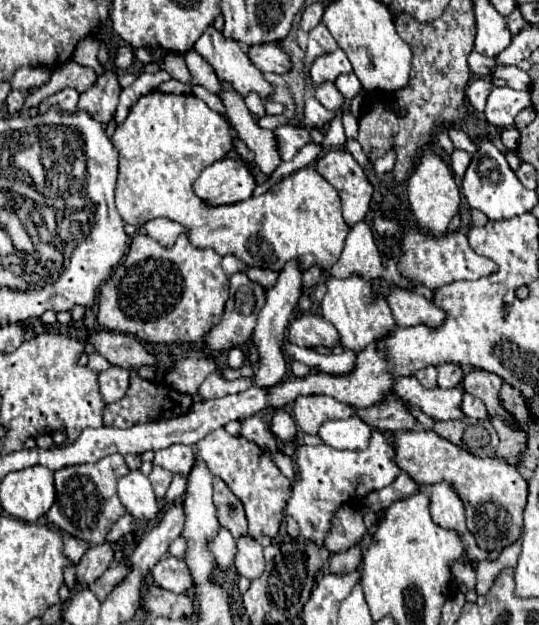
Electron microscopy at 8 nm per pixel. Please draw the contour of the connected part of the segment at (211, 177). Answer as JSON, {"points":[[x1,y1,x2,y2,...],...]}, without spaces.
{"points":[[223,158,213,162,193,184,195,196,211,206,243,202,251,198,253,190,255,178,249,166,243,164,239,158]]}

